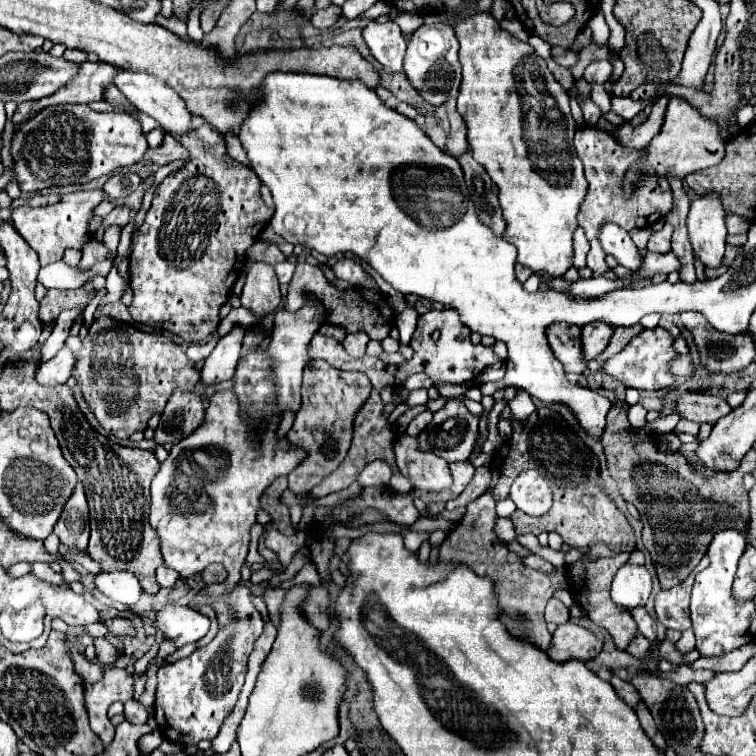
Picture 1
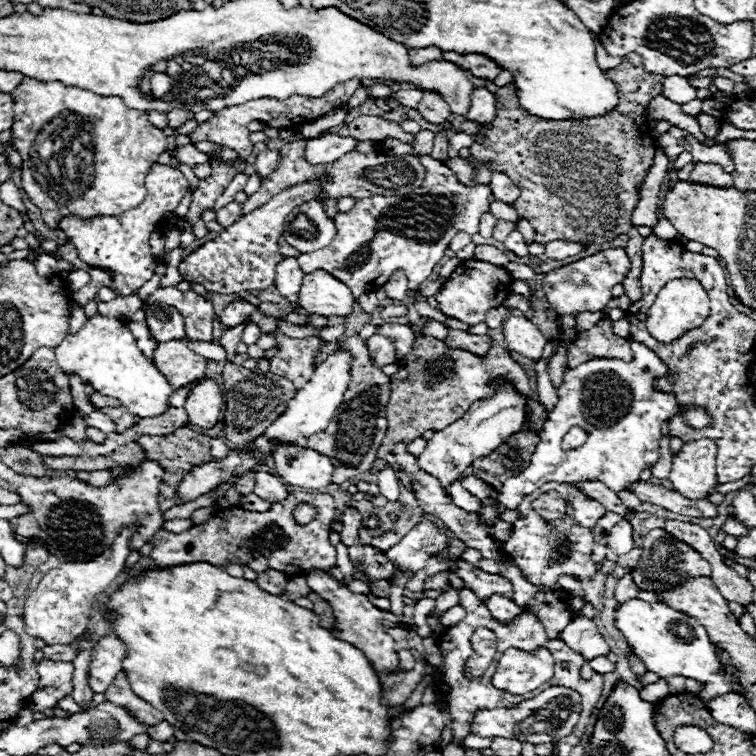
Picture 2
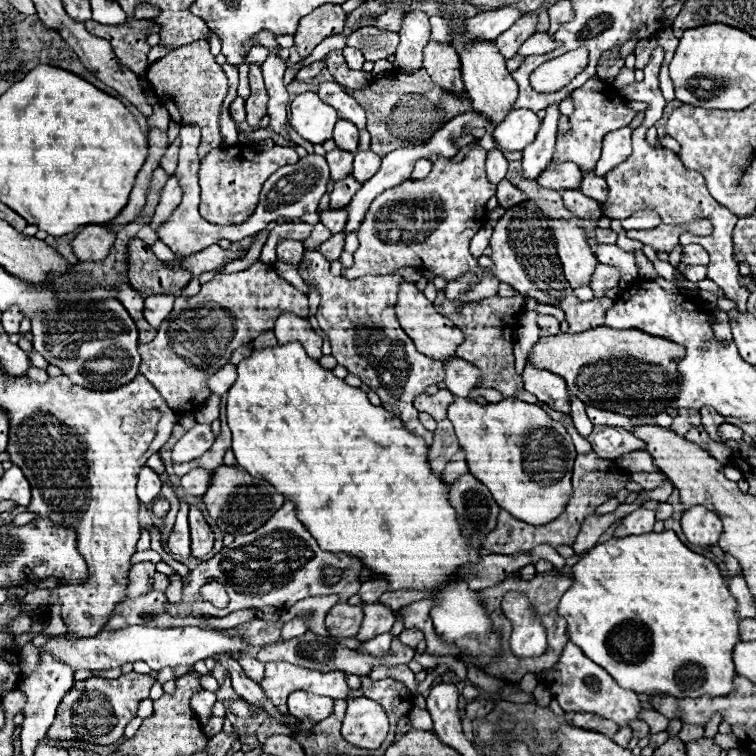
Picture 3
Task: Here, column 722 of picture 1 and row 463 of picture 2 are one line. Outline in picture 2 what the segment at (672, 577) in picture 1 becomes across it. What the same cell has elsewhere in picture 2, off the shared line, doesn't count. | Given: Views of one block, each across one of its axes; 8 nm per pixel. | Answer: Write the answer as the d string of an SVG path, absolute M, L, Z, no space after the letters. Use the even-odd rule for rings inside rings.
M520 430L506 438L502 446L498 446L498 450L494 450L492 454L478 458L472 464L472 474L500 490L508 478L520 474L530 464L538 442L540 438L534 432Z

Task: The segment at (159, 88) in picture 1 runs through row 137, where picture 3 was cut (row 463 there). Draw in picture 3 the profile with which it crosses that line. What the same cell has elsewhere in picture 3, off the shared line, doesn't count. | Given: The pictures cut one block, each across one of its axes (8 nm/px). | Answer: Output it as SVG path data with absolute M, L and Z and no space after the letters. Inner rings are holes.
M196 424L172 448L172 462L182 464L182 462L190 462L194 458L200 458L212 444L214 444L214 434L212 434L210 426Z

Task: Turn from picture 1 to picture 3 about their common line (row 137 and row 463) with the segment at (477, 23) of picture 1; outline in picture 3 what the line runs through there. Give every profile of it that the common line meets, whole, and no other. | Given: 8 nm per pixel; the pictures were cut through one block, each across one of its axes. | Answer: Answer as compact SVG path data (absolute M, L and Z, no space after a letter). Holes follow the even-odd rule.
M454 398L448 408L448 420L454 424L460 448L466 452L470 474L492 492L500 508L528 524L546 524L562 512L562 506L566 506L566 498L572 494L570 480L576 450L570 434L560 422L552 420L540 406L516 398L486 406L480 406L468 398Z

